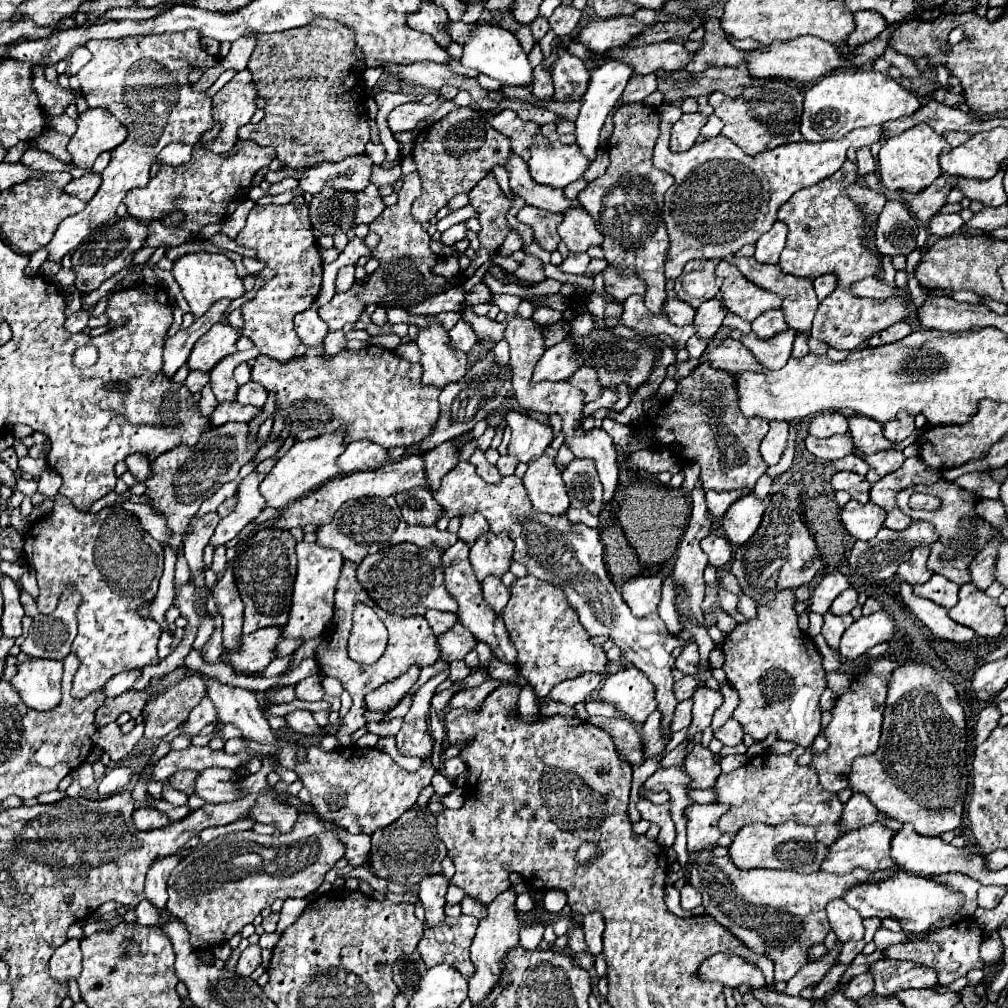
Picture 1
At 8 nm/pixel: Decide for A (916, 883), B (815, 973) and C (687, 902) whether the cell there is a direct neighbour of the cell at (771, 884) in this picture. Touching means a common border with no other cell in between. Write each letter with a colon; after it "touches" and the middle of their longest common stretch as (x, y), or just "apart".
A: touches (871, 882)
B: touches (798, 970)
C: touches (697, 890)

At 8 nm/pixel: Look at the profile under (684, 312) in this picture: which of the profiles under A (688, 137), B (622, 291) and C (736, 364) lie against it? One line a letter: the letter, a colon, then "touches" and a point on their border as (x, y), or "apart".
A: apart
B: apart
C: apart

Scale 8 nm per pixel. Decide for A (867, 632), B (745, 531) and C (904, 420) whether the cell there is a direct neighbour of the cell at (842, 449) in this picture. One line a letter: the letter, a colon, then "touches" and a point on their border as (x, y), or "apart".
A: apart
B: apart
C: apart

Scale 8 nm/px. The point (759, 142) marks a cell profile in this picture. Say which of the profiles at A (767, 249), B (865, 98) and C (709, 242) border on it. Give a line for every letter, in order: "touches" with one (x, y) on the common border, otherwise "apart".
A: apart
B: touches (801, 114)
C: touches (758, 153)

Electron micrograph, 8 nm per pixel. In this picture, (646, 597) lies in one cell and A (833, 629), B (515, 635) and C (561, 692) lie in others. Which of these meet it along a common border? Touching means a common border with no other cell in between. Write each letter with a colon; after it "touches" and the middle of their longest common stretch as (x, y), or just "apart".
A: apart
B: apart
C: apart

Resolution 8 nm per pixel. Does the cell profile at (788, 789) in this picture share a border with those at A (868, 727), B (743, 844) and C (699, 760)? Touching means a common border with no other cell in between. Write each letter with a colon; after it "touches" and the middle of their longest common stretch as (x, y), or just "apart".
A: touches (819, 781)
B: touches (781, 824)
C: touches (715, 780)

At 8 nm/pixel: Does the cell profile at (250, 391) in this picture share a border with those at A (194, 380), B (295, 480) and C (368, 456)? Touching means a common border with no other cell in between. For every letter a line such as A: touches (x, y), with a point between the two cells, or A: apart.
A: apart
B: apart
C: apart

